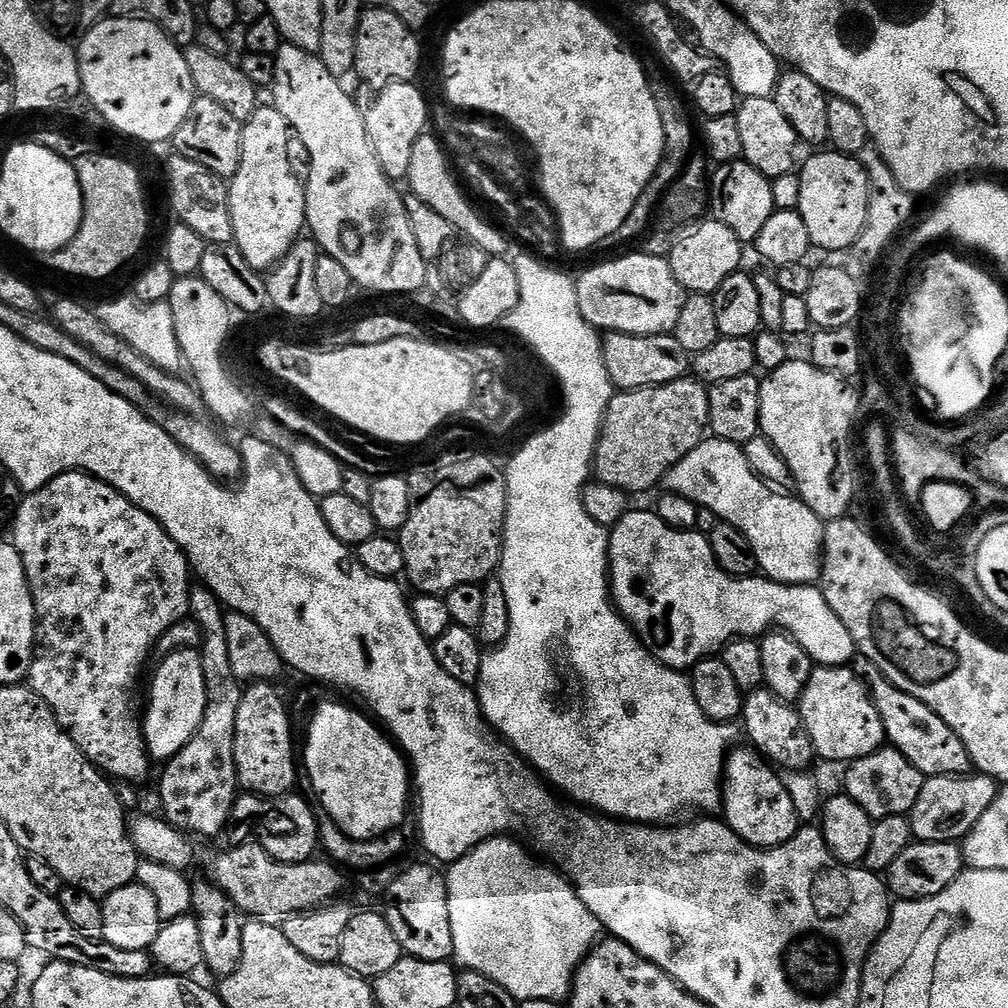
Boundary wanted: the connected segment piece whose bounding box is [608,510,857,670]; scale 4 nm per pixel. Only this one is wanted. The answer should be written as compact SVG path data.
M629 510L610 529L608 575L610 595L617 612L632 627L648 653L668 668L690 670L699 660L707 660L719 653L725 644L737 638L760 638L772 629L783 630L793 636L802 650L806 650L809 658L820 666L838 668L847 665L857 655L850 630L846 630L846 626L842 626L842 618L830 610L830 602L826 602L819 587L810 584L780 584L760 574L726 574L718 566L705 533L683 532L666 526L666 522L662 522L662 518L652 510Z

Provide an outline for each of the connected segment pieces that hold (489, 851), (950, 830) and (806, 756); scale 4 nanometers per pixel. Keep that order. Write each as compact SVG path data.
M493 838L467 852L447 869L450 934L454 938L452 955L461 969L477 972L498 982L498 986L502 986L518 1002L560 1002L563 996L565 999L571 993L572 980L580 964L601 939L602 929L598 918L594 918L567 879L535 855L528 856L527 851L529 849L515 839Z
M969 774L927 777L922 786L922 794L918 794L918 802L914 802L907 815L913 837L921 844L963 841L970 830L974 830L978 818L990 810L990 802L994 802L997 791L997 781L991 780L989 776Z
M763 686L751 689L744 697L742 725L748 735L747 743L755 748L769 764L789 772L802 772L811 769L814 761L810 734L802 722L799 711L789 701L775 696Z

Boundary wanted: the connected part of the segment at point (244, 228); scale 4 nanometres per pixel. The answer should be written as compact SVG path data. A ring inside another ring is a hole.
M274 106L264 107L257 107L254 115L243 121L242 158L228 184L230 222L234 226L232 239L242 258L246 258L246 262L250 262L250 266L254 266L254 270L261 274L275 268L277 262L301 239L308 219L305 181L296 177L296 172L288 161L288 143L293 143L294 133L279 110Z

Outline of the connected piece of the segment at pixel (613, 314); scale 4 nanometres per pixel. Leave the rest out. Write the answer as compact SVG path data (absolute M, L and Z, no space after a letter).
M636 252L633 256L620 256L617 260L608 260L605 264L596 264L589 272L584 272L576 280L578 306L582 310L582 318L597 330L609 332L625 332L635 336L662 336L675 333L678 314L682 314L682 306L686 299L683 286L674 278L672 267L663 255L647 256L644 252Z

